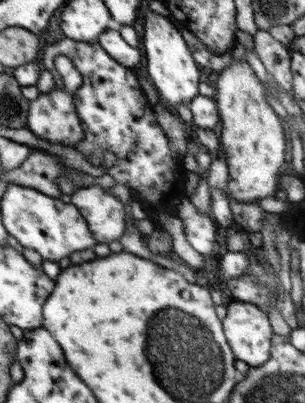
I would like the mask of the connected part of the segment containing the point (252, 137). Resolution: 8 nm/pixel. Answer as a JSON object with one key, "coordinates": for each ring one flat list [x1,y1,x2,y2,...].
{"coordinates":[[246,58,235,59,219,72,215,101,220,126,217,129,222,157,228,165,226,194,242,203,258,203,276,191,280,167,286,159,286,137,282,120,266,100,266,90]]}

